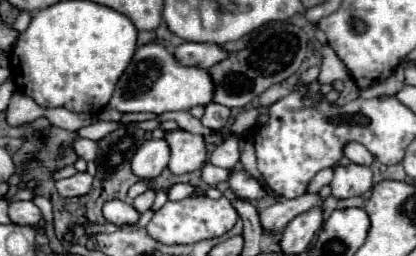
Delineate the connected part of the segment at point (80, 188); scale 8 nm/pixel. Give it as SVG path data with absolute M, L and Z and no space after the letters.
M76 172L70 178L56 180L56 190L60 192L60 196L72 198L78 194L86 194L86 190L90 190L90 182L92 182L92 176L88 172Z

